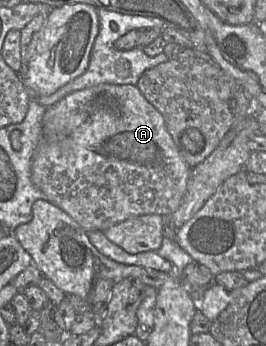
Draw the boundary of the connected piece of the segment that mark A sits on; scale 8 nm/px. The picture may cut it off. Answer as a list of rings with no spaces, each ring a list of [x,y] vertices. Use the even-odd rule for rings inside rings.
[[[103,83],[74,91],[46,109],[42,126],[42,141],[37,147],[32,161],[32,182],[47,196],[50,203],[66,212],[85,232],[104,231],[124,220],[143,214],[172,215],[179,208],[186,192],[191,167],[180,156],[162,114],[147,101],[136,85]]]

